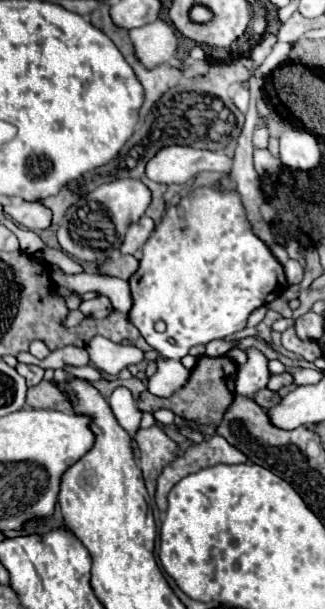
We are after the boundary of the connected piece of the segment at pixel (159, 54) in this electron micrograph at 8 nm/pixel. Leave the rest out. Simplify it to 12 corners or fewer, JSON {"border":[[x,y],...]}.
{"border":[[163,20],[129,30],[145,68],[177,52],[175,30]]}

